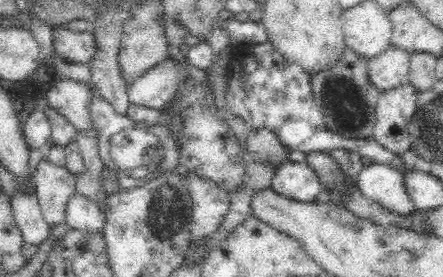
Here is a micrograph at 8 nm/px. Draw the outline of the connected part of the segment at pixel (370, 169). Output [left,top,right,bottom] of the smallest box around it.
[355,162,416,215]

